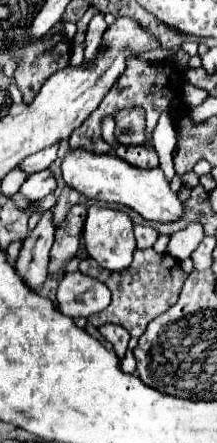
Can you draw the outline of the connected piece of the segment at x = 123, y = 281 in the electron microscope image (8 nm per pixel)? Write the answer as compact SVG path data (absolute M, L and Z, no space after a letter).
M137 249L133 263L123 271L107 271L107 269L99 267L97 261L93 261L91 257L83 259L79 263L79 269L83 273L99 279L101 283L105 283L113 293L111 305L101 313L91 315L87 321L95 327L99 327L103 323L119 323L121 327L125 327L129 331L131 337L141 337L145 333L149 321L153 321L157 315L161 315L171 305L177 303L177 295L181 291L181 285L187 279L187 273L179 267L177 259L173 259L171 255L159 255L153 249L145 249L145 251Z

